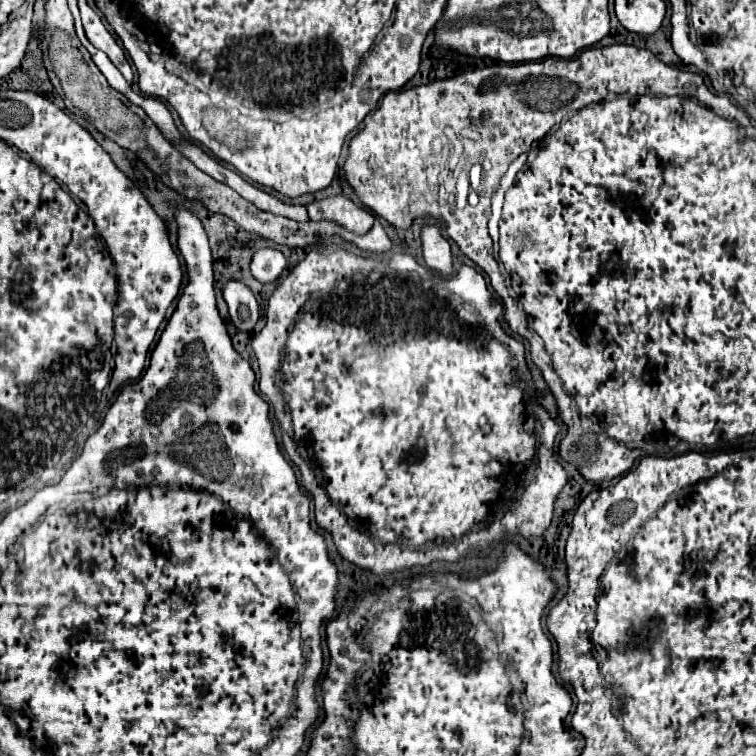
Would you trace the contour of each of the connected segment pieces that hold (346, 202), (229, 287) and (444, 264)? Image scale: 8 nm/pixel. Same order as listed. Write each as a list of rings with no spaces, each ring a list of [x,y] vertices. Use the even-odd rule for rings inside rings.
[[[343,194],[327,196],[323,200],[313,200],[305,204],[311,220],[337,220],[351,232],[367,232],[373,226],[375,216],[363,206],[355,204]]]
[[[229,280],[223,286],[223,298],[229,306],[229,316],[241,332],[251,332],[259,320],[259,304],[249,286]]]
[[[423,224],[421,244],[423,244],[425,264],[441,274],[451,274],[453,268],[451,246],[447,238],[441,234],[441,228],[437,224]]]

